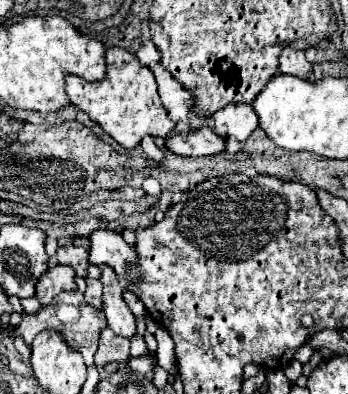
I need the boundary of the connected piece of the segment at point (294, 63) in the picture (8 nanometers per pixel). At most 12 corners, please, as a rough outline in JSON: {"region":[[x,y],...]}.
{"region":[[284,48],[280,72],[308,78],[312,64],[302,50]]}

